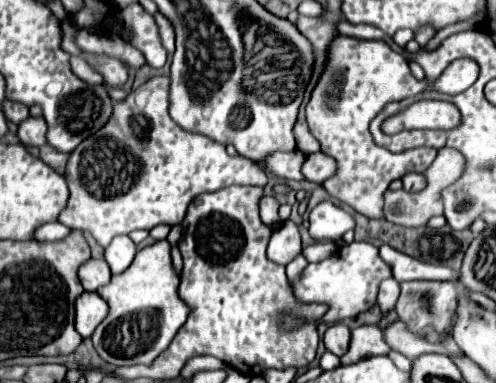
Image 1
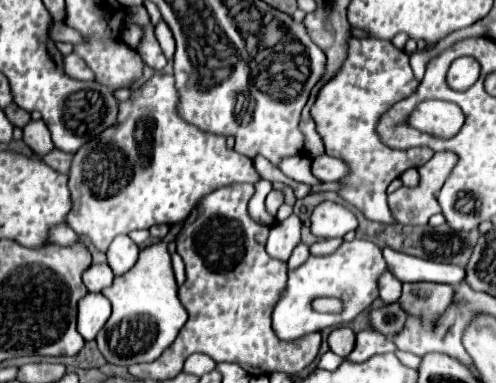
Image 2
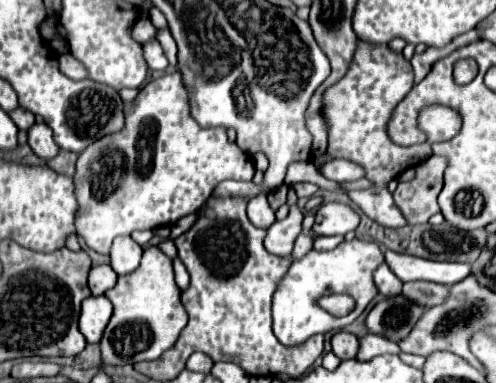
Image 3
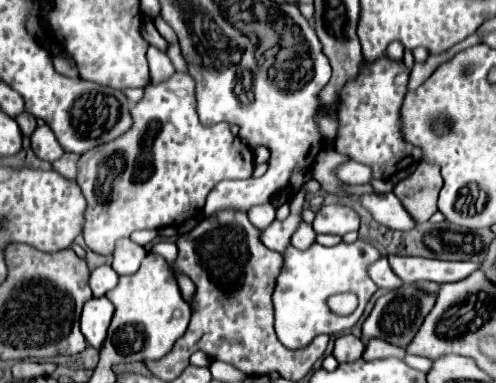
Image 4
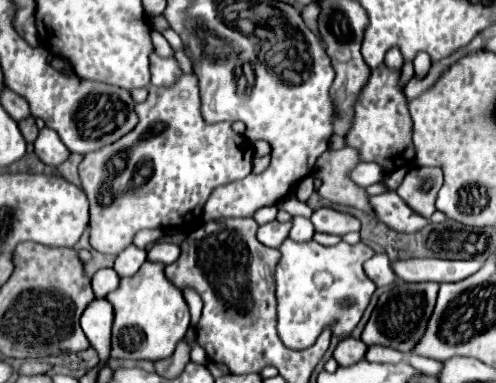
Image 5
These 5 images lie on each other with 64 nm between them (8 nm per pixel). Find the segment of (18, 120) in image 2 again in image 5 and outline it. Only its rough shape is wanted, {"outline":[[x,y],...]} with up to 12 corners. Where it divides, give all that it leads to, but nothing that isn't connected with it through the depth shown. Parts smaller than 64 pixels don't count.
{"outline":[[32,116],[18,122],[20,132],[28,144],[38,138]]}

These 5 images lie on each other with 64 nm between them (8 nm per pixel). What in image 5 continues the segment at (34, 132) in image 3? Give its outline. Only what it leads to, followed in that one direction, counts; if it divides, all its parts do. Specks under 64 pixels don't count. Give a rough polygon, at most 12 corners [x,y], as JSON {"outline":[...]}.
{"outline":[[52,128],[40,130],[34,152],[44,164],[60,166],[68,148]]}

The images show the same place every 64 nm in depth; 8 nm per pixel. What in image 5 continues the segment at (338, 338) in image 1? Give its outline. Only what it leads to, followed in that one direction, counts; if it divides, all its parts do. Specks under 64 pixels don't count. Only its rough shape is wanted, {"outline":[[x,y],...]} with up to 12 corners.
{"outline":[[344,338],[334,350],[340,366],[364,358],[368,346],[362,340]]}

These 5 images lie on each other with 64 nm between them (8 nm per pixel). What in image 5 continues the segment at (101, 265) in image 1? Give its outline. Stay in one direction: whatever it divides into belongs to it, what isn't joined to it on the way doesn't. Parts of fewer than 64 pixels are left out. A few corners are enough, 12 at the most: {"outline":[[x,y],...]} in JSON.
{"outline":[[102,268],[92,278],[96,298],[106,298],[120,284],[114,268]]}

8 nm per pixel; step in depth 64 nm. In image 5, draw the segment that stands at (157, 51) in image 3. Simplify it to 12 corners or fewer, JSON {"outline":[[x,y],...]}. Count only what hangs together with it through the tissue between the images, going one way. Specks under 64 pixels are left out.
{"outline":[[152,54],[152,84],[174,86],[184,74],[176,58]]}

